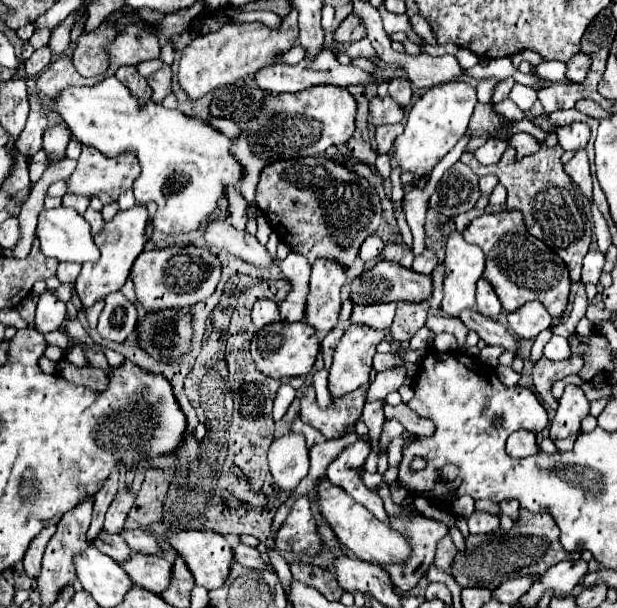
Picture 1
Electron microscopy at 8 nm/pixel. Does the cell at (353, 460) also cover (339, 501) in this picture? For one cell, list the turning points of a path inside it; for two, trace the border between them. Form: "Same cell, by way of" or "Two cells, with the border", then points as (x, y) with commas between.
Two cells, with the border (324, 479), (344, 489), (348, 495), (351, 495), (358, 503), (366, 507), (368, 511), (371, 511), (375, 518)

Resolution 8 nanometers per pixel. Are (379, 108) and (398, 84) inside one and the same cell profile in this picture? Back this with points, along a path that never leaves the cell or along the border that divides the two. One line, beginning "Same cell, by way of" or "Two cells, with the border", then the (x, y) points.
Two cells, with the border (389, 96), (400, 107), (404, 108)

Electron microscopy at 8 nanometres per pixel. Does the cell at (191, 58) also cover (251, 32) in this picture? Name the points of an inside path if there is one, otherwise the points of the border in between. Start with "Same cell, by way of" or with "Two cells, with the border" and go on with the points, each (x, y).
Same cell, by way of (216, 60)

